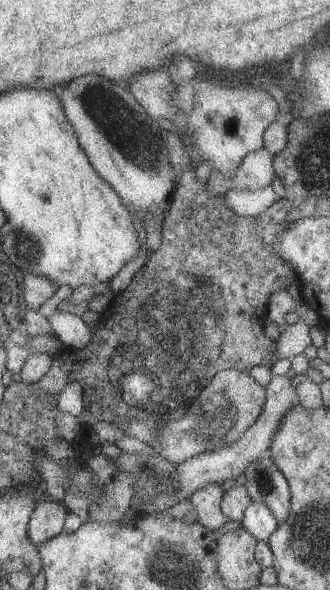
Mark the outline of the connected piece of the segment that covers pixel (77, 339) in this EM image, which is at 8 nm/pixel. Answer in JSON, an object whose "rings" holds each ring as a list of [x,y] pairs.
{"rings":[[[57,310],[48,321],[57,341],[69,349],[79,350],[91,342],[92,332],[80,316]]]}

